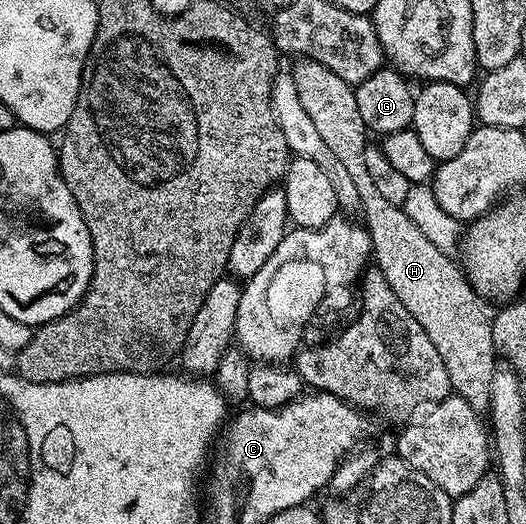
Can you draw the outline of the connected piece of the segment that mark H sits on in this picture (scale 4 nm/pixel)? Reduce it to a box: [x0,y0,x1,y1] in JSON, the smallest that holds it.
[290,58,497,413]

